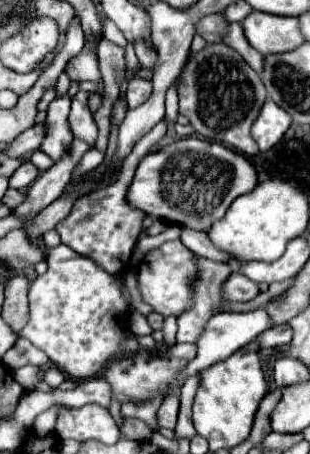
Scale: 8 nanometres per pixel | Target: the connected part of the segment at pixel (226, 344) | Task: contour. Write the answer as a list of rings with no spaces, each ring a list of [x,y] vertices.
[[[257,308],[253,312],[243,312],[243,314],[237,314],[237,312],[223,312],[223,314],[217,314],[217,316],[211,316],[211,320],[207,322],[205,330],[201,332],[201,336],[197,338],[195,346],[197,346],[197,358],[191,360],[183,372],[183,378],[189,378],[189,376],[195,376],[199,370],[205,370],[225,358],[229,358],[233,352],[237,352],[239,348],[247,346],[249,342],[255,340],[255,336],[259,336],[263,330],[271,328],[271,316],[263,310],[263,308]]]

